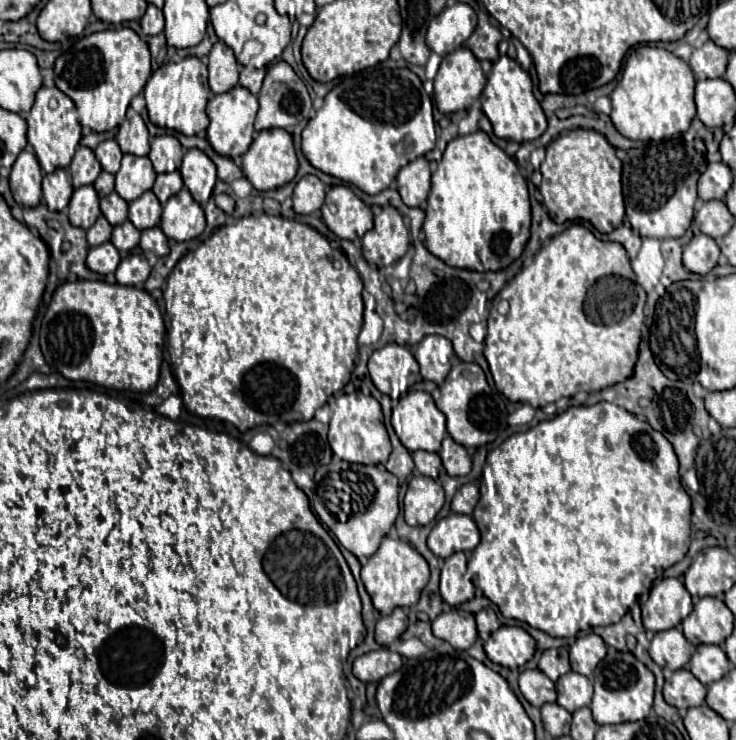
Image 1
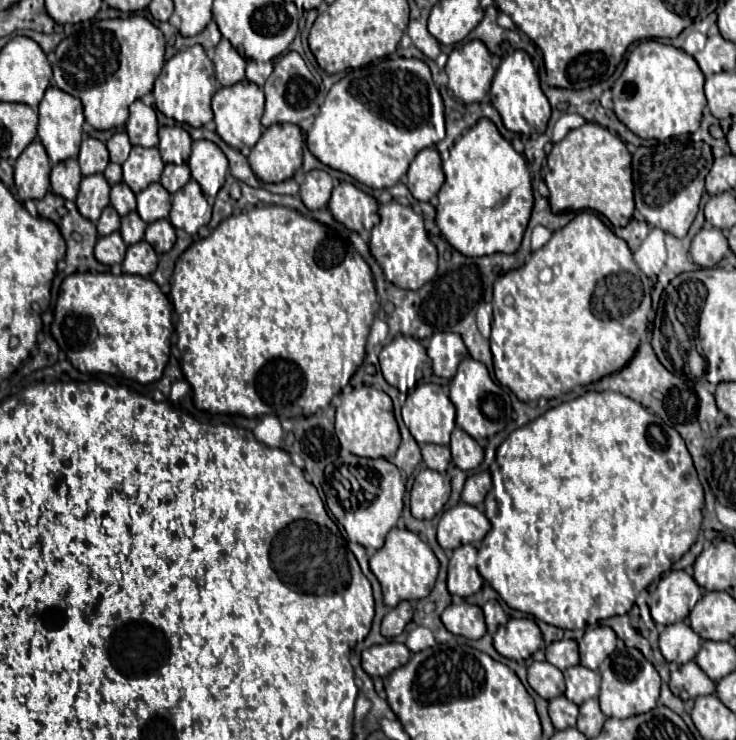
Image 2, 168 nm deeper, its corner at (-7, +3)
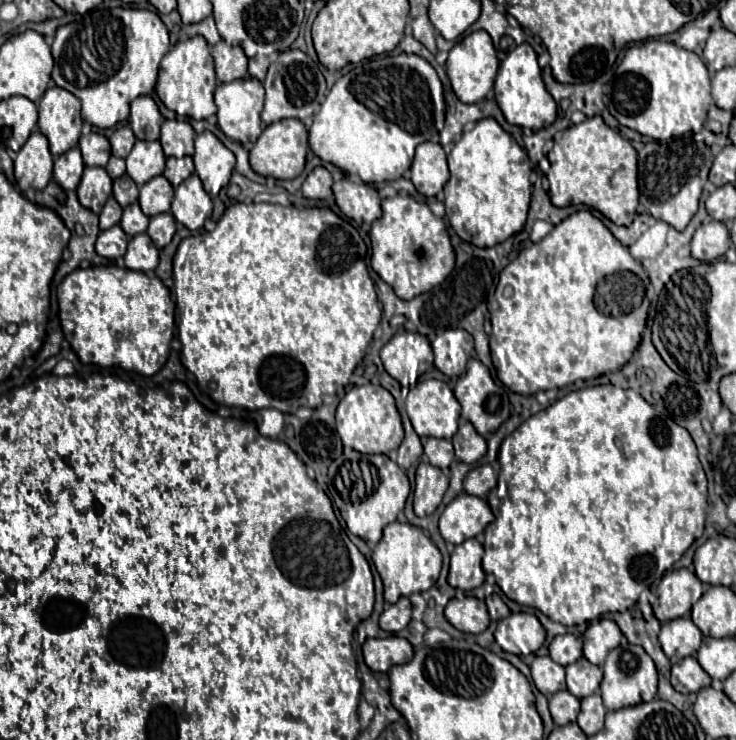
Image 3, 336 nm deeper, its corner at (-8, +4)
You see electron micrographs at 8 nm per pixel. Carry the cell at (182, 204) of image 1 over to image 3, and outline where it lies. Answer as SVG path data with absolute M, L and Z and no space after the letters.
M191 174L185 182L181 182L181 186L177 186L171 204L171 214L185 228L199 230L203 222L211 216L211 210L213 210L213 202L209 194L203 190L197 174Z

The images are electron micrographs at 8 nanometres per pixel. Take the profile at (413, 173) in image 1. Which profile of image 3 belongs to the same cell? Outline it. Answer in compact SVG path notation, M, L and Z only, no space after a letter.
M423 142L421 146L417 146L411 166L411 182L415 184L417 192L423 196L437 196L447 180L449 168L441 144Z

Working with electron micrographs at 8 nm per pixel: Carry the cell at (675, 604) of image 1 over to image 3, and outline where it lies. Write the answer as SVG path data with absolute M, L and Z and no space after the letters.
M681 568L667 571L659 588L653 612L659 622L669 622L689 614L693 604L704 594L703 583L693 570Z

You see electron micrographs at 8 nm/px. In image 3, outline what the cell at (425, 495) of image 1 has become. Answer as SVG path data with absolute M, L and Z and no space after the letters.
M421 462L415 476L413 490L413 508L417 516L429 516L437 510L443 500L443 494L449 486L449 478L435 466Z

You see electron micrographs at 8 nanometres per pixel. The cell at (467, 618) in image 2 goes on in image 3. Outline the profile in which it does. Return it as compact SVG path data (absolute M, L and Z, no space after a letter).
M453 598L445 606L445 618L461 632L469 634L481 634L489 626L489 614L483 600L477 598Z

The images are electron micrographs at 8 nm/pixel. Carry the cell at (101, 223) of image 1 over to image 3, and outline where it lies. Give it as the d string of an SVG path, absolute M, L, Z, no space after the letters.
M109 198L107 204L101 210L101 230L107 230L107 228L119 224L121 212L123 212L123 208L117 204L117 200L115 198Z

